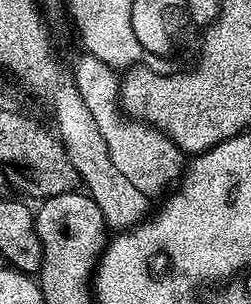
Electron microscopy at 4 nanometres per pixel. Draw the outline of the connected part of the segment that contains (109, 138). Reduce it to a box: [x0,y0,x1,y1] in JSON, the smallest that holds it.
[71,54,185,197]

